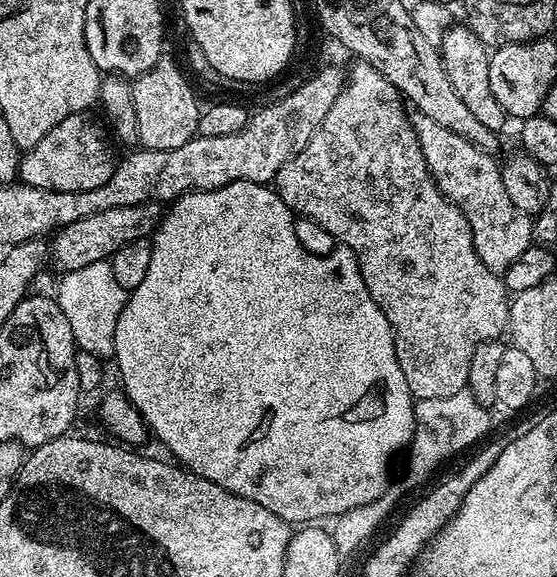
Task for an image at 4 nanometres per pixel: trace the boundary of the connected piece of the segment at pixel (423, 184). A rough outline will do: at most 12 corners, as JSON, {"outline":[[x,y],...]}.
{"outline":[[355,60],[272,185],[354,252],[417,400],[467,388],[503,278]]}

